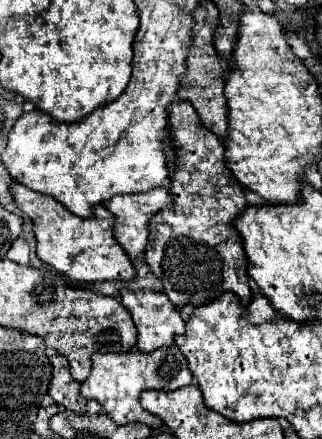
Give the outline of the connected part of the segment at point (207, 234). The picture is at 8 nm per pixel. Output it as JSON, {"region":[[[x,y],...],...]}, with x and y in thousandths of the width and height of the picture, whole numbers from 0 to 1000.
{"region":[[[531,235],[519,253],[543,335],[556,339],[556,371],[531,394],[531,449],[543,467],[537,476],[494,481],[463,508],[450,590],[475,626],[500,636],[512,672],[543,699],[624,699],[711,663],[711,617],[724,617],[748,645],[773,645],[755,544],[724,513],[736,490],[767,481],[773,462],[755,421],[730,412],[699,376],[693,321],[624,285],[593,235]]]}

